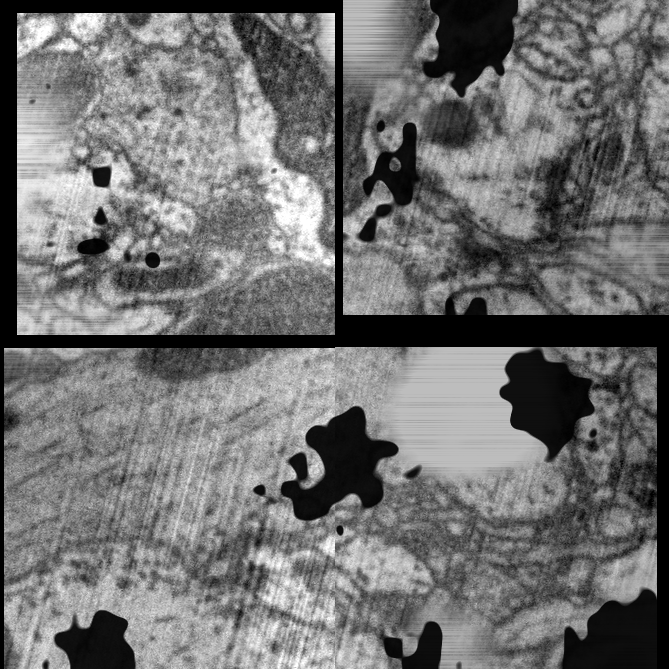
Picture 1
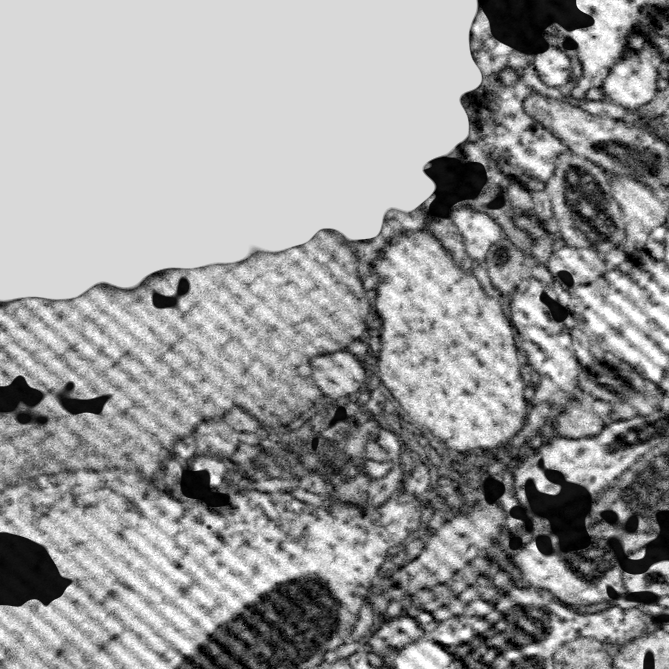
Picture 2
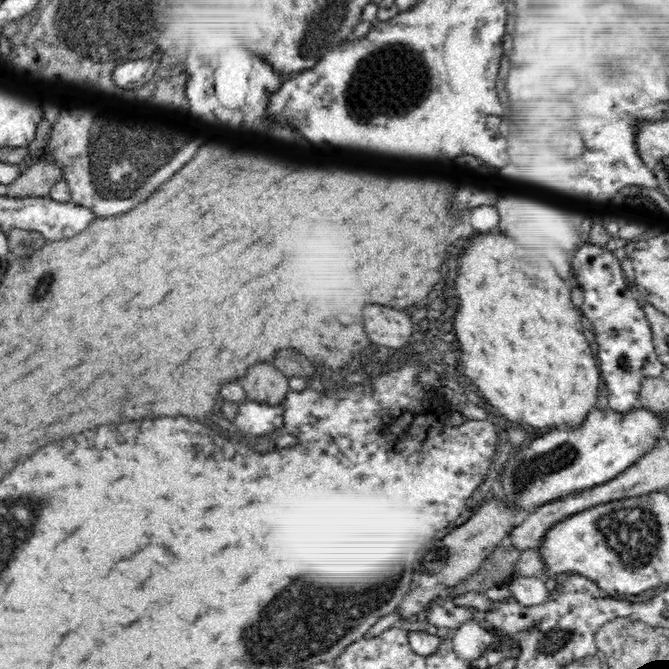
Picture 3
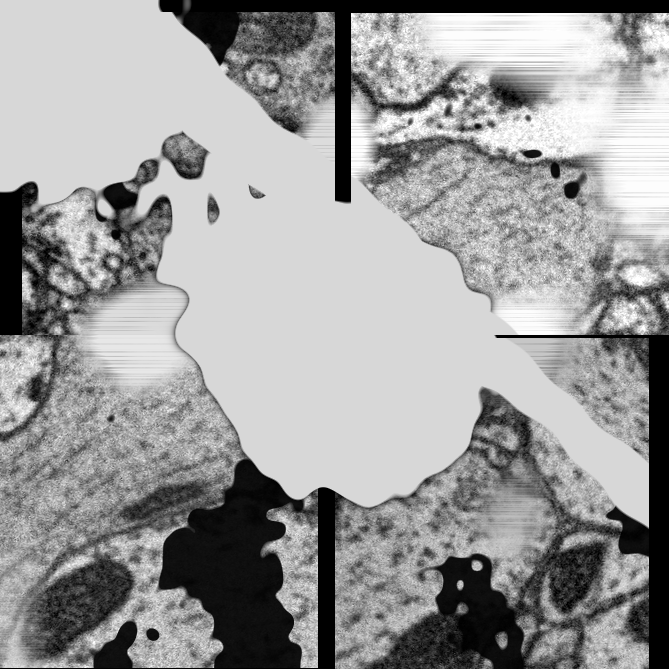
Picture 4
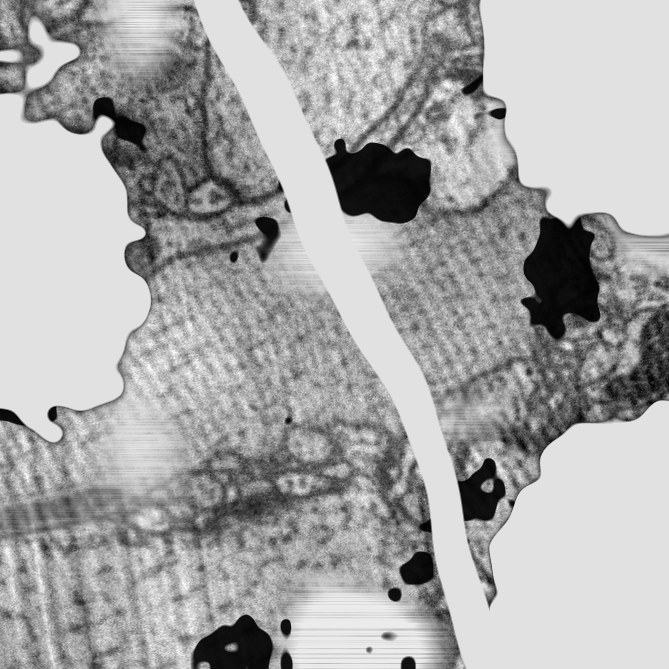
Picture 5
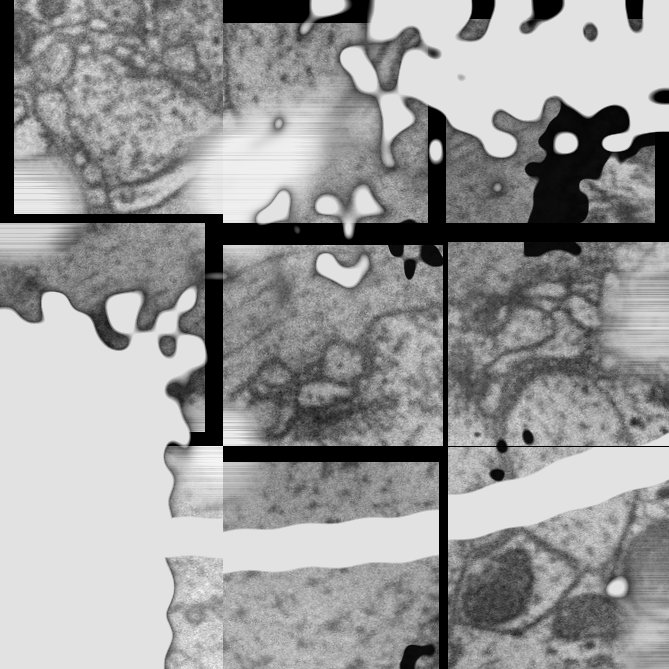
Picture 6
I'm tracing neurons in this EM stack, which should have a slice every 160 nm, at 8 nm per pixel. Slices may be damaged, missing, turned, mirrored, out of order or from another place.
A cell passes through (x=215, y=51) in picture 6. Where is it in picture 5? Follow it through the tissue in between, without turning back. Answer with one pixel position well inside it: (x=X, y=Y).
(x=168, y=186)

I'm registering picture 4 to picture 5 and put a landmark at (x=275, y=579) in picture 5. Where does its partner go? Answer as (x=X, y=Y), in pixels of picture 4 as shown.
(x=395, y=542)

